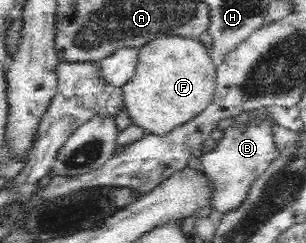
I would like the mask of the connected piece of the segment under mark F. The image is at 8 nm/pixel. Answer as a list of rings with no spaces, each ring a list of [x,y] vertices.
[[[160,35],[137,49],[135,72],[122,89],[124,109],[132,123],[148,133],[167,133],[199,115],[215,93],[216,69],[198,38]]]

